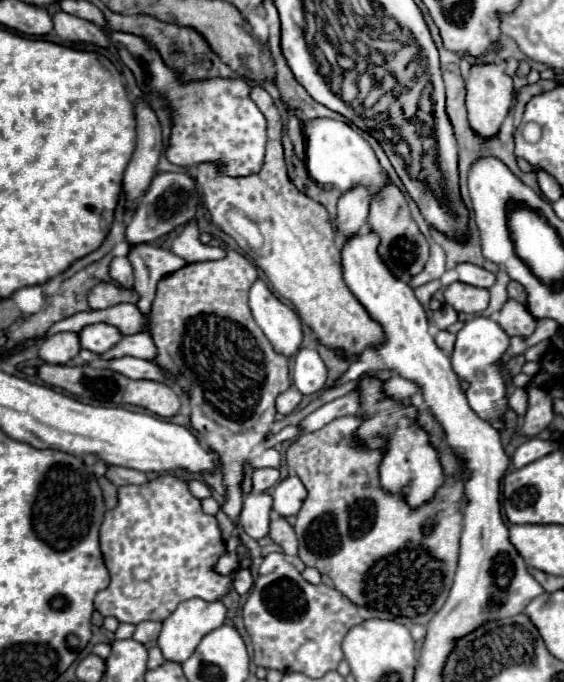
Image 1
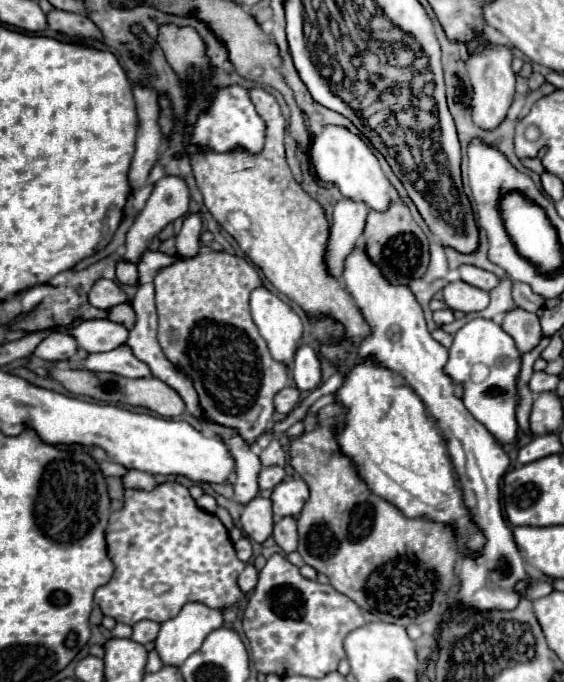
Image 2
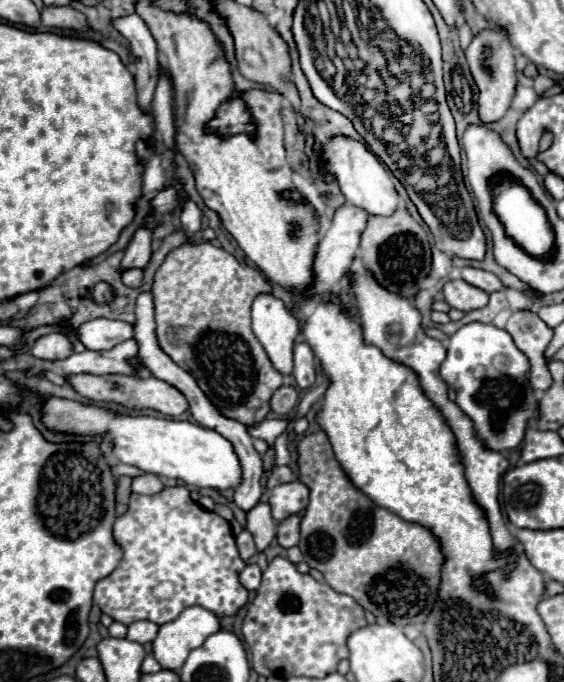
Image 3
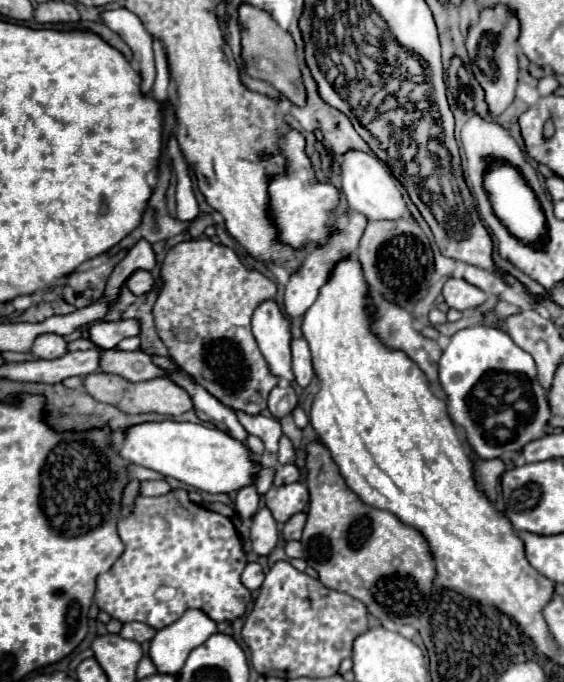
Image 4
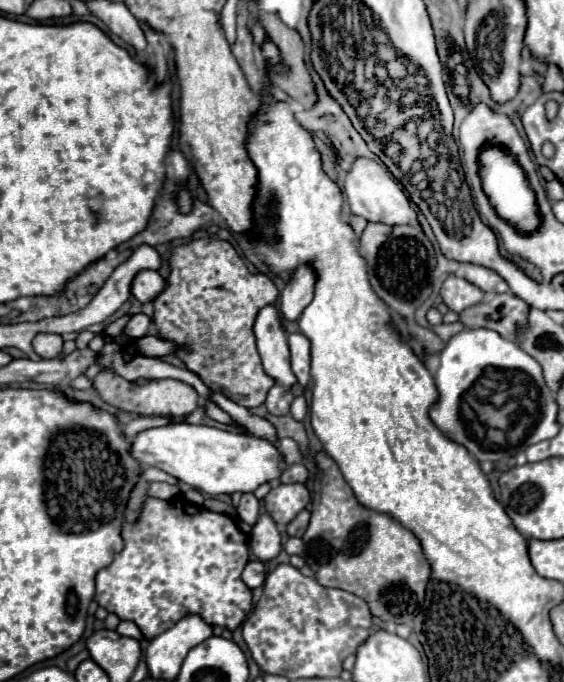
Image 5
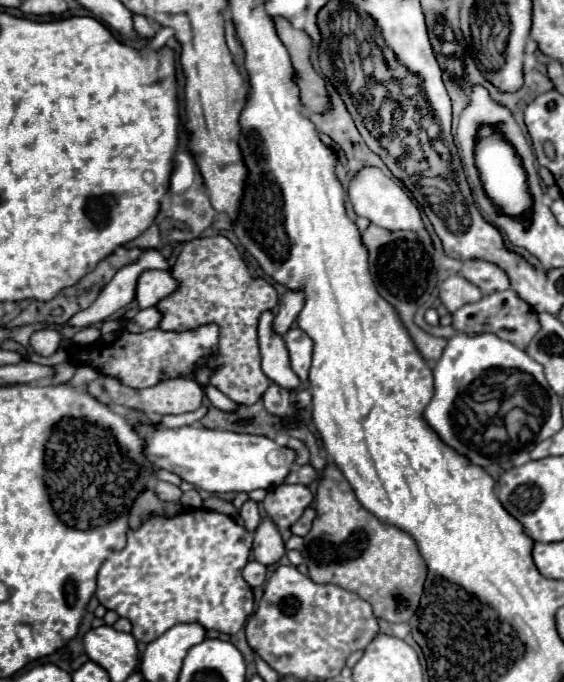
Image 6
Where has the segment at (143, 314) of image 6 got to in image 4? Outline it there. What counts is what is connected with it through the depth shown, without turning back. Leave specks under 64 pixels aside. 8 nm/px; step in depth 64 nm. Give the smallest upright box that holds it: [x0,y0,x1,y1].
[88,320,140,350]

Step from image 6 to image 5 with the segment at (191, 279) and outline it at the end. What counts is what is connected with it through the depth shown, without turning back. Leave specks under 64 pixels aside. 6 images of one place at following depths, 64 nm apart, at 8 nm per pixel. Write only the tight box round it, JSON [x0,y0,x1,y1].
[162,238,278,408]

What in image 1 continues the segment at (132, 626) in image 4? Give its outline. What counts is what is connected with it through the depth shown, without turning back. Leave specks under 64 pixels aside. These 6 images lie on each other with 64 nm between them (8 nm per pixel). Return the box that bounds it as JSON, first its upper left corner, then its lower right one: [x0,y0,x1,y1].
[132,622,162,644]

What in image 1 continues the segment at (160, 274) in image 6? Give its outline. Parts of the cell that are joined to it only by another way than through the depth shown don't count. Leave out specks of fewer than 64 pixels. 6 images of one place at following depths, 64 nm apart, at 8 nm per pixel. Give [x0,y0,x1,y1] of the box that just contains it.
[110,258,134,288]

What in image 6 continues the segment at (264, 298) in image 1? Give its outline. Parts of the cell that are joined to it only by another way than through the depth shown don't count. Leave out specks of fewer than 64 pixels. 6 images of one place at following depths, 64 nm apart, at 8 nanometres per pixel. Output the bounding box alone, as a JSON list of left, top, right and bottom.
[258,310,300,390]

